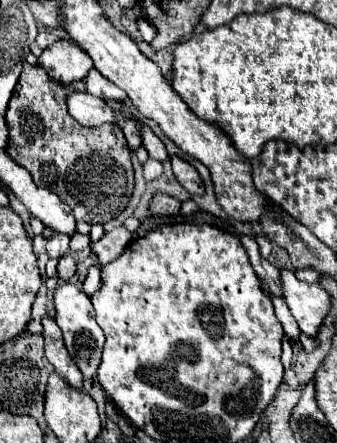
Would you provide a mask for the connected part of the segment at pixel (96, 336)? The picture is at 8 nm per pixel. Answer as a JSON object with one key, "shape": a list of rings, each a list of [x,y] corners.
{"shape":[[[68,282],[68,284],[62,284],[54,292],[54,304],[56,304],[56,322],[62,328],[64,344],[68,348],[68,354],[72,356],[72,360],[76,362],[76,366],[80,368],[84,378],[94,380],[98,364],[100,364],[100,358],[102,358],[104,332],[102,332],[102,328],[98,326],[98,322],[94,318],[94,306],[92,306],[90,298],[78,286]]]}

